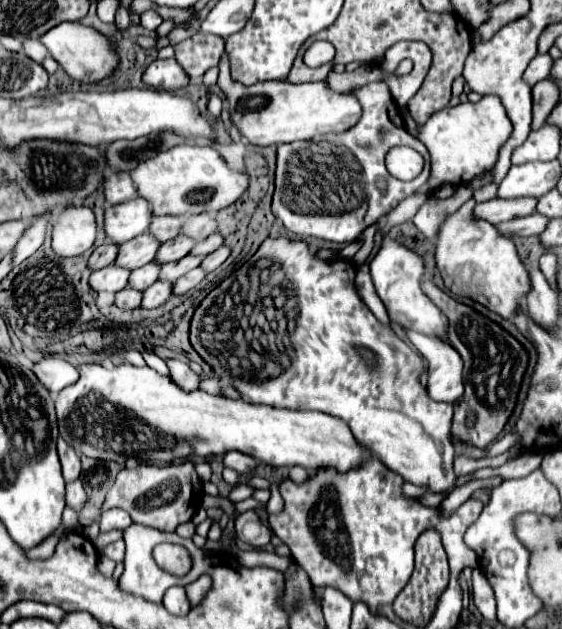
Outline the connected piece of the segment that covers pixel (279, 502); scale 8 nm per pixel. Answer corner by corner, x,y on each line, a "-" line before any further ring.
276,483
270,485
270,493
272,493
272,497
270,497
270,501
268,501
268,513
274,515
274,513
280,513
280,511
284,509
284,499
282,499

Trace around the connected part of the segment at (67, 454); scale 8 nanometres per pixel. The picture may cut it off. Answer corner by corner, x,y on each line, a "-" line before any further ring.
58,441
58,455
60,455
60,463
62,463
62,475
66,479
66,483
76,481
80,475
80,457
74,453
74,449
70,449
70,445
66,445
66,441

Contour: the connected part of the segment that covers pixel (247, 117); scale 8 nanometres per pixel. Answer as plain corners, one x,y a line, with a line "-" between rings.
226,57
220,61
218,87
226,97
224,107
228,109
240,135
256,147
314,139
316,135
330,131
346,131
356,125
358,117
362,115
362,107
356,97
350,93
334,93
324,83
294,85
288,81
264,81
260,85
244,87
230,77
230,65

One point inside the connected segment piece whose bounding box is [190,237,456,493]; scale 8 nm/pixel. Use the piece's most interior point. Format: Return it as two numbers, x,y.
388,410

